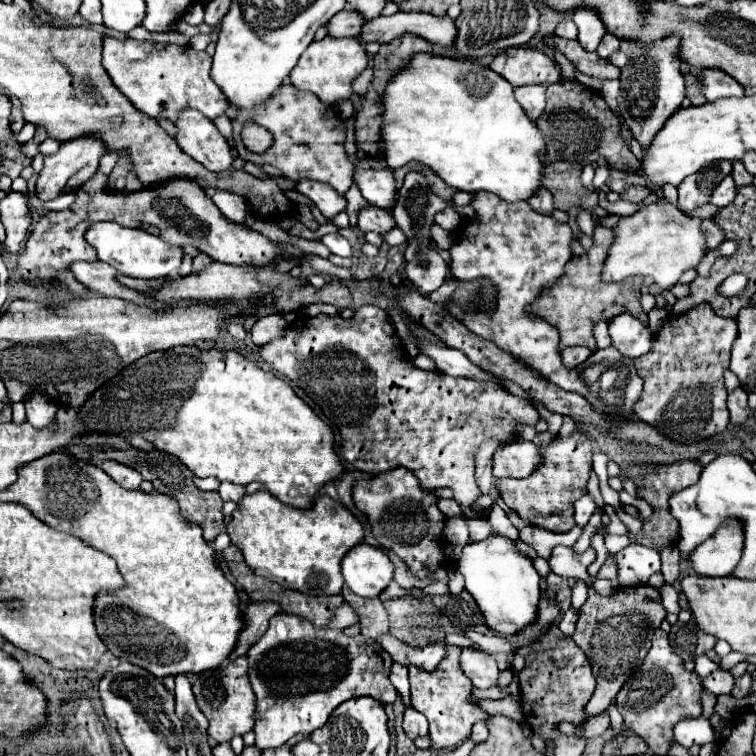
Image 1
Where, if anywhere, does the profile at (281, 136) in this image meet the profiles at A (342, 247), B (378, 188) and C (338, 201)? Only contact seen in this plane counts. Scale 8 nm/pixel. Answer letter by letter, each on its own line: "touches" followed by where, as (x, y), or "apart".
A: apart
B: touches (353, 174)
C: touches (322, 182)

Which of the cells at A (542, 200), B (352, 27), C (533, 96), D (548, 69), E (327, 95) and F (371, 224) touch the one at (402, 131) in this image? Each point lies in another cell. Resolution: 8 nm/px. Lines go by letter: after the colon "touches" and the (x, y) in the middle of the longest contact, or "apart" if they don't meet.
A: touches (533, 192)
B: apart
C: touches (521, 107)
D: touches (500, 75)
E: apart
F: apart

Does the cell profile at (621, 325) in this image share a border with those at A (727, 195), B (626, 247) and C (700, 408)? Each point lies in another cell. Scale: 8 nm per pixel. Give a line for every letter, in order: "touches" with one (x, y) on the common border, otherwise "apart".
A: apart
B: apart
C: touches (646, 352)

